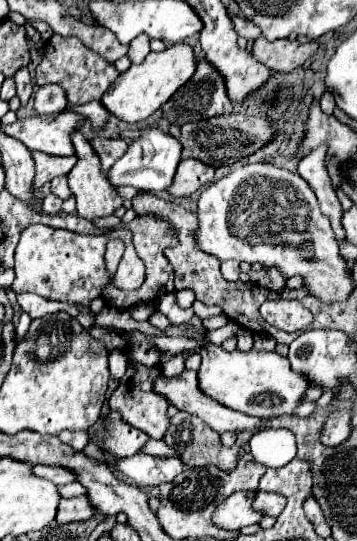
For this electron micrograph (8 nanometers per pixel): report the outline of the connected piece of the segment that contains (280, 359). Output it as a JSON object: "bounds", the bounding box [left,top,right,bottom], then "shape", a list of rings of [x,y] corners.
{"bounds":[127,331,311,417],"shape":[[[127,331],[129,337],[129,349],[139,345],[143,339],[149,339],[159,347],[161,351],[183,351],[193,349],[201,355],[201,369],[199,369],[199,387],[203,393],[207,393],[211,399],[219,401],[225,407],[231,407],[235,411],[241,411],[245,415],[253,417],[279,417],[279,415],[295,415],[297,407],[303,403],[307,389],[311,387],[305,379],[305,375],[299,375],[297,371],[291,371],[291,363],[287,363],[287,357],[279,353],[265,353],[265,351],[233,351],[227,353],[223,347],[217,347],[209,343],[207,339],[185,339],[185,337],[159,337],[159,335],[145,335],[141,331]]]}

